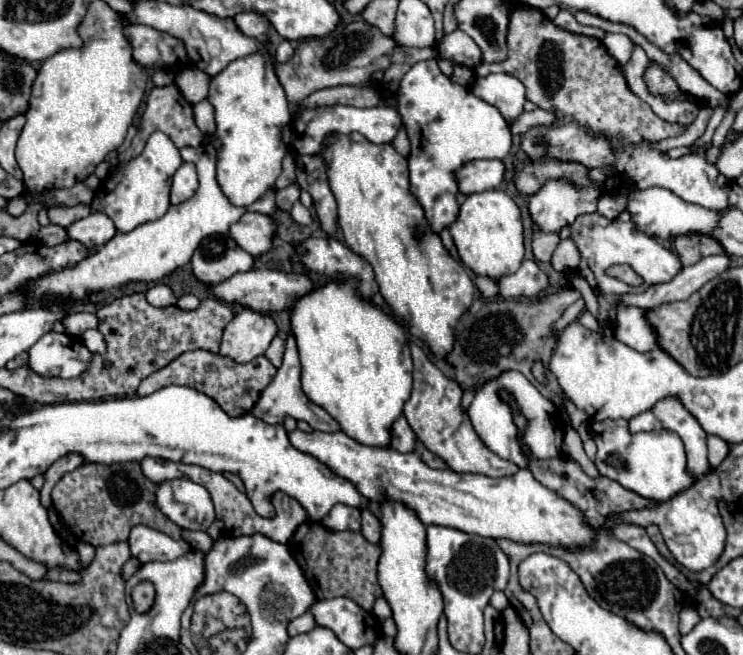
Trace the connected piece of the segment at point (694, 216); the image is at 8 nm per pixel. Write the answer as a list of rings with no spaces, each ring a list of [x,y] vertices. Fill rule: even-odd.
[[[652,187],[652,189],[634,189],[628,193],[630,201],[628,201],[628,211],[632,213],[632,219],[636,223],[636,227],[652,237],[660,237],[660,239],[674,239],[678,235],[686,235],[686,233],[706,233],[710,235],[712,229],[718,223],[718,213],[704,209],[700,205],[692,205],[692,203],[684,203],[680,197],[676,197],[674,193],[670,193],[668,189],[660,189],[660,187]]]

